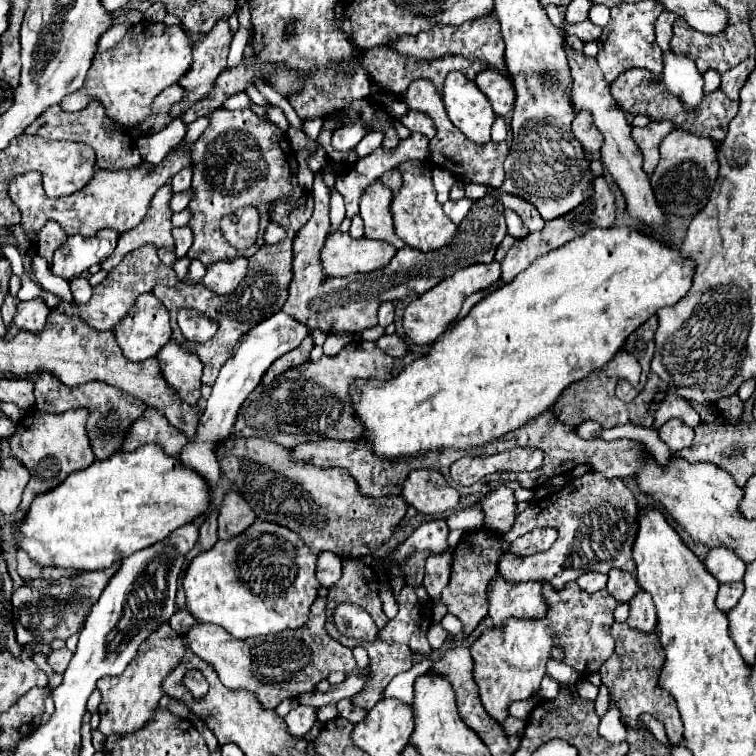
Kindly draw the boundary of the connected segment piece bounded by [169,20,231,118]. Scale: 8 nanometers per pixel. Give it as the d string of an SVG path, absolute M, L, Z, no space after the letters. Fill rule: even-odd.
M227 20L215 24L215 28L195 44L195 62L191 64L191 72L179 80L179 86L185 90L185 98L171 106L171 118L181 116L191 104L203 100L213 90L217 76L225 70L229 44L231 32Z

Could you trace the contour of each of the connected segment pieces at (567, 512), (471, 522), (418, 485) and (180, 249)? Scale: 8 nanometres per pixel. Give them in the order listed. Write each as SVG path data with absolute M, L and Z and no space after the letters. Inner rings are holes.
M587 472L581 478L573 478L569 480L563 488L551 492L549 496L545 496L543 500L539 500L535 506L531 506L529 510L525 510L521 516L517 516L513 528L505 534L501 534L501 540L515 540L519 534L527 534L539 526L553 526L557 528L559 536L555 540L555 544L539 554L533 556L515 556L515 554L503 554L499 558L499 572L511 580L511 582L527 582L527 580L535 580L535 582L543 582L547 580L551 586L555 588L563 588L565 582L577 580L581 574L585 572L601 572L607 574L611 568L623 568L625 572L635 574L635 562L633 562L633 544L635 544L635 536L639 530L639 504L635 500L635 496L629 492L629 488L623 484L623 480L615 478L615 480L607 480L605 476L599 476L597 472Z
M473 504L469 508L463 508L459 512L453 512L447 518L447 526L449 530L479 530L483 526L483 514L479 510L479 504Z
M437 470L411 472L403 484L401 496L421 514L449 512L459 504L459 492L449 486Z
M189 226L175 228L175 230L173 230L173 238L175 238L175 252L177 252L177 258L187 256L187 250L191 248L191 242L193 242L191 228L189 228Z

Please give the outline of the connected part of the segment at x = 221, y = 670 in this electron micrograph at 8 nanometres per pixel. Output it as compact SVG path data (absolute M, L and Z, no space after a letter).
M319 596L309 610L307 624L297 630L237 640L215 624L193 624L185 634L185 642L201 660L215 668L223 686L229 690L253 692L261 706L269 710L285 698L297 698L303 692L315 690L315 684L331 672L353 672L355 658L351 650L331 640L325 630L325 602L325 596Z

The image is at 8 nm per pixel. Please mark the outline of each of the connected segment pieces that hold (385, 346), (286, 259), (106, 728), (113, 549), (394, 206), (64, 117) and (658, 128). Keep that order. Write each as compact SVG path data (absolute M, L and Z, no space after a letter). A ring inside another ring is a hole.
M383 334L377 342L375 342L383 352L391 354L393 358L401 358L407 354L407 348L405 348L405 342L397 336L397 334Z
M285 240L283 244L265 244L261 246L251 258L249 258L249 272L243 278L243 284L239 284L239 288L231 294L231 296L215 296L211 290L207 290L203 284L177 284L173 288L167 286L155 286L153 294L167 306L169 314L171 314L171 328L173 328L173 340L185 348L191 354L197 354L203 362L203 382L205 384L213 384L219 368L225 364L225 360L231 356L233 346L237 344L237 340L251 330L255 324L263 322L267 316L279 312L285 304L287 298L287 284L291 282L291 254L293 254L293 242ZM181 308L191 308L197 310L201 314L205 314L209 320L217 322L217 334L213 338L209 338L207 342L189 342L179 326L177 326L177 312Z
M163 624L163 628L153 632L143 642L143 648L139 648L139 656L135 656L135 660L125 668L121 676L105 676L103 680L99 680L99 688L97 688L101 692L99 730L105 736L125 736L125 732L133 734L133 730L137 732L145 728L149 722L153 722L159 700L165 696L163 680L181 664L183 656L185 656L184 639L179 634L175 634L169 624Z
M147 444L133 452L117 452L107 460L95 460L91 466L71 472L59 486L35 496L25 516L13 524L15 548L25 550L39 566L73 568L95 572L163 540L171 530L195 520L209 506L209 486L193 470L183 468L159 446Z
M403 162L399 164L401 176L403 176L403 186L399 194L393 196L391 202L391 214L395 222L395 232L397 236L411 248L421 250L421 252L433 252L441 250L447 244L453 242L457 226L447 220L447 216L441 210L441 204L435 198L435 188L431 180L431 164L419 164L419 162Z
M91 100L89 106L77 114L63 114L63 110L59 110L59 106L51 106L39 118L43 120L43 126L39 128L37 136L47 138L47 140L73 140L73 142L83 142L83 144L91 146L97 154L99 168L121 170L121 168L133 168L133 166L141 164L139 150L133 144L131 136L127 136L127 132L125 132L125 142L123 142L123 130L115 128L117 122L113 122L105 114L105 106L99 100Z
M649 122L645 128L633 128L633 138L639 144L643 158L645 158L645 172L653 174L657 162L659 162L659 142L673 130L675 126L667 122Z

